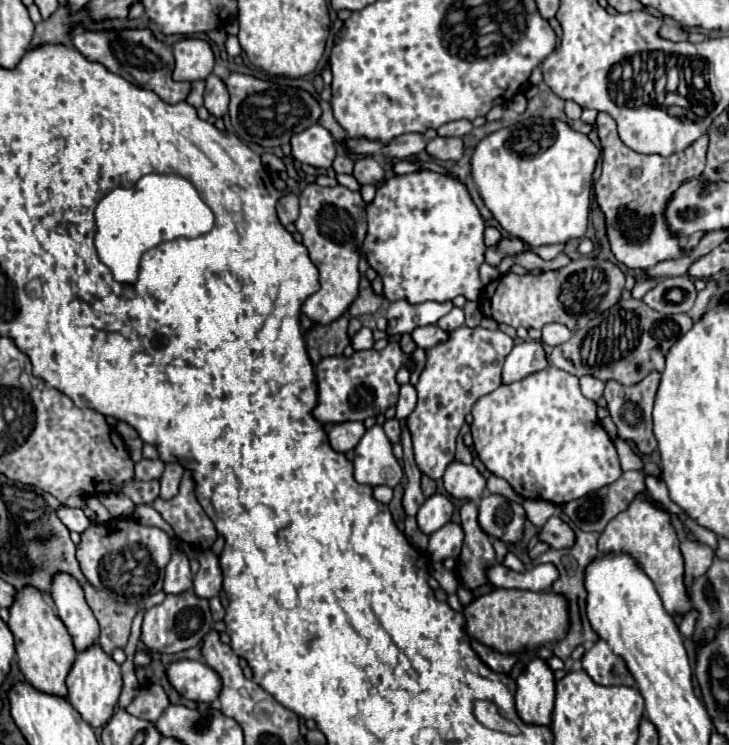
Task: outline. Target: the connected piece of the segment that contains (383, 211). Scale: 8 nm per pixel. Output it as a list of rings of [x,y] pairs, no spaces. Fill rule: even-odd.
[[[429,170],[415,172],[415,174],[405,174],[405,176],[393,176],[389,180],[385,180],[383,184],[379,184],[375,200],[367,206],[367,222],[369,222],[369,232],[367,232],[367,238],[363,242],[363,252],[367,254],[371,268],[383,278],[383,296],[389,302],[395,302],[395,300],[409,300],[411,304],[419,304],[419,302],[427,302],[427,300],[447,302],[447,300],[453,300],[459,294],[465,296],[467,300],[479,300],[481,298],[481,294],[483,294],[483,282],[479,280],[479,266],[485,260],[483,258],[485,256],[485,242],[483,242],[485,222],[481,218],[479,208],[471,200],[467,188],[463,184],[459,184],[455,178],[443,176],[443,174],[437,174],[437,172],[429,172]]]

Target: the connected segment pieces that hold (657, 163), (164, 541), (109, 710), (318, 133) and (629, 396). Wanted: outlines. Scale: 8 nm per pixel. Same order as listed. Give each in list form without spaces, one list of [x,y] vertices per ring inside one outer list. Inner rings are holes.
[[[607,112],[597,114],[597,132],[603,146],[603,174],[595,182],[595,196],[605,214],[611,252],[631,270],[645,270],[657,262],[683,256],[679,238],[673,236],[663,220],[663,210],[671,194],[687,180],[699,178],[705,168],[707,136],[695,140],[687,150],[667,158],[659,154],[639,154],[627,148],[615,130],[615,120]]]
[[[117,520],[117,526],[91,526],[81,534],[77,548],[77,560],[85,578],[97,588],[105,590],[117,602],[143,602],[151,592],[151,586],[163,578],[165,566],[171,560],[169,536],[151,526],[141,526],[137,520]],[[129,546],[143,548],[129,548]]]
[[[95,644],[77,654],[77,660],[67,676],[67,688],[69,688],[67,700],[91,728],[99,728],[99,726],[107,724],[107,720],[115,714],[121,686],[123,686],[123,680],[121,680],[119,666],[115,664],[115,660],[111,656],[107,656],[101,650],[101,646]]]
[[[319,124],[305,128],[303,132],[291,136],[291,156],[301,164],[311,164],[315,168],[331,168],[337,154],[337,146],[329,130]]]
[[[651,372],[643,382],[635,384],[635,386],[621,386],[617,382],[607,382],[605,384],[605,400],[607,400],[607,410],[611,420],[617,426],[619,438],[627,440],[627,442],[635,442],[635,446],[639,448],[641,454],[651,454],[657,448],[657,440],[653,436],[653,418],[651,418],[651,410],[653,410],[653,402],[655,402],[655,394],[659,388],[659,372]]]

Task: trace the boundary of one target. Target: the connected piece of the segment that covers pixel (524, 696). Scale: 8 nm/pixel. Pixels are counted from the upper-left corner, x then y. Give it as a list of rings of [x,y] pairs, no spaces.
[[[531,658],[517,676],[515,708],[527,724],[549,724],[555,700],[553,670],[543,658]]]

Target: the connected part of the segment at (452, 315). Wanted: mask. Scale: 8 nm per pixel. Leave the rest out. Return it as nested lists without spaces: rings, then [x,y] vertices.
[[[453,308],[449,314],[445,314],[445,316],[437,322],[437,325],[445,330],[445,332],[453,332],[455,328],[463,326],[463,320],[465,320],[463,310],[461,310],[461,308]]]

